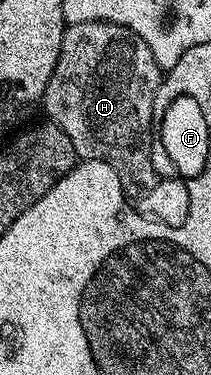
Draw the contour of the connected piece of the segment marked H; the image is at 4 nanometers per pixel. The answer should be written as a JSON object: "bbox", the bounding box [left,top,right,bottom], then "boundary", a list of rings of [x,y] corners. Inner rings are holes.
{"bbox":[42,21,162,205],"boundary":[[[87,21],[86,23],[78,23],[77,25],[68,25],[65,28],[64,38],[62,39],[62,51],[58,55],[58,63],[50,75],[50,83],[46,83],[46,91],[42,98],[42,106],[44,105],[45,111],[48,112],[47,120],[51,124],[58,126],[67,135],[80,161],[105,161],[114,167],[114,171],[122,183],[124,196],[128,198],[129,205],[144,205],[147,202],[147,197],[151,193],[155,194],[157,192],[156,184],[162,175],[161,170],[156,169],[152,162],[152,122],[158,108],[156,92],[158,91],[161,80],[162,70],[159,63],[154,59],[150,47],[146,47],[146,43],[137,33],[121,25],[115,25],[112,21]]]}

